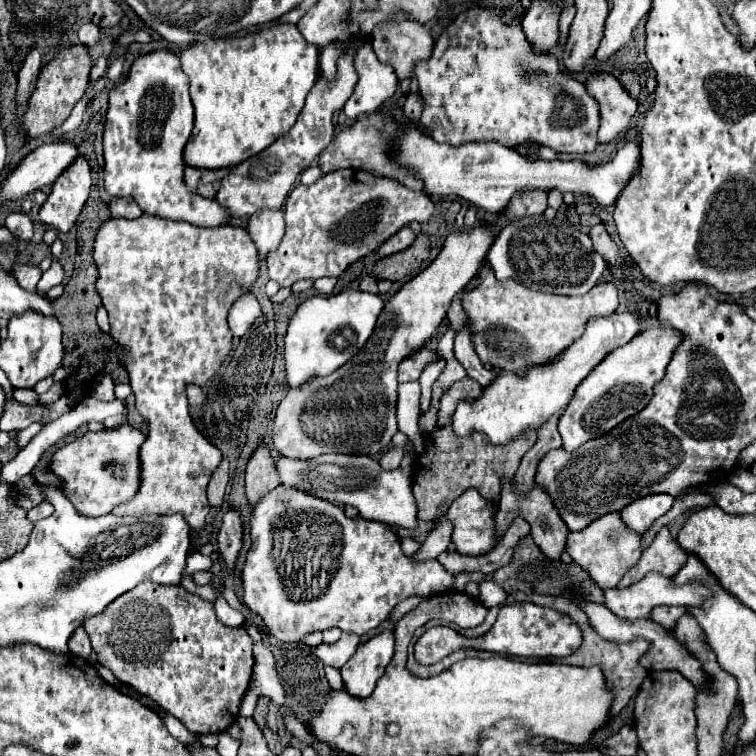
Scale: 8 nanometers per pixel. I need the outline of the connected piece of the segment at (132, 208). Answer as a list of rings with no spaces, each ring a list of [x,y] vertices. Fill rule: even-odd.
[[[133,198],[111,200],[109,210],[111,210],[111,216],[117,216],[117,218],[139,218],[143,214],[143,210]]]

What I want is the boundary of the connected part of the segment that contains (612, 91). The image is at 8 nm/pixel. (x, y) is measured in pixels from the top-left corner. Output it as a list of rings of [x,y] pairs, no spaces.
[[[593,74],[585,86],[601,106],[599,142],[605,144],[615,140],[615,136],[627,128],[629,120],[637,112],[635,98],[631,98],[619,80],[611,74]]]

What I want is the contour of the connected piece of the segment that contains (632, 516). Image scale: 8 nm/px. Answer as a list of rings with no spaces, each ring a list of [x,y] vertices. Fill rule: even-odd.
[[[651,494],[651,496],[639,498],[639,500],[631,502],[629,506],[625,506],[619,512],[619,516],[629,530],[633,530],[637,534],[645,534],[659,516],[663,516],[671,510],[673,502],[675,502],[675,498],[669,494]]]

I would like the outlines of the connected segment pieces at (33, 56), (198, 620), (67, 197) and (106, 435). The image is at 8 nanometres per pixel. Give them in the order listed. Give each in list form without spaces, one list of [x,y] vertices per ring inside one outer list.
[[[35,46],[27,54],[27,58],[25,58],[25,62],[23,62],[21,70],[19,70],[19,86],[17,86],[17,98],[15,98],[15,102],[19,106],[27,104],[27,98],[29,98],[31,90],[35,88],[39,70],[41,70],[41,50]]]
[[[147,580],[123,594],[123,598],[111,602],[101,614],[89,618],[83,628],[89,634],[101,666],[109,668],[123,684],[149,696],[163,710],[173,714],[189,732],[197,736],[225,732],[227,726],[239,718],[239,704],[247,692],[253,668],[253,640],[245,628],[225,626],[215,616],[213,602],[187,592],[183,586],[163,586]]]
[[[77,158],[53,184],[47,202],[39,210],[39,220],[57,232],[69,232],[91,192],[91,168],[85,158]]]
[[[129,424],[113,430],[85,432],[81,438],[61,446],[49,462],[49,470],[61,480],[61,492],[71,500],[81,516],[97,518],[109,514],[117,504],[127,502],[139,488],[139,446],[145,434]]]

